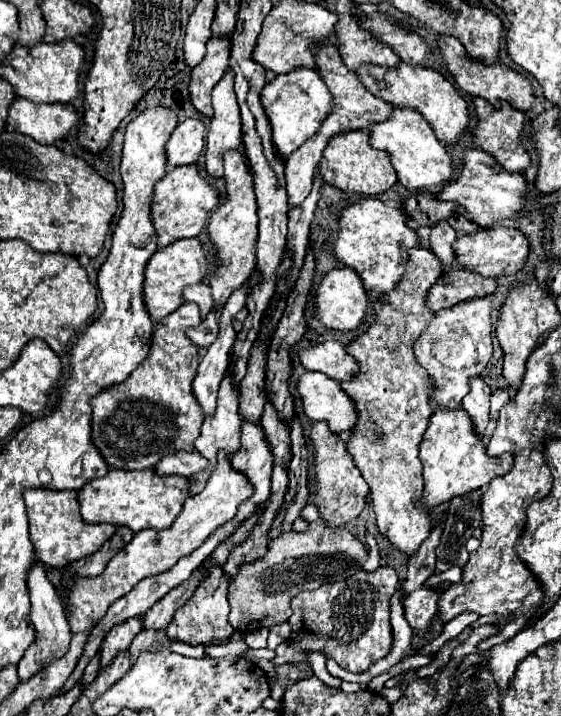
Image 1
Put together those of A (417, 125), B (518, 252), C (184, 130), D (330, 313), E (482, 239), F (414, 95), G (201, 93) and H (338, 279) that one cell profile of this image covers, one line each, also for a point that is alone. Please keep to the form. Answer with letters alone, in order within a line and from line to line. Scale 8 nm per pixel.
A
B E
C
D H
F
G

